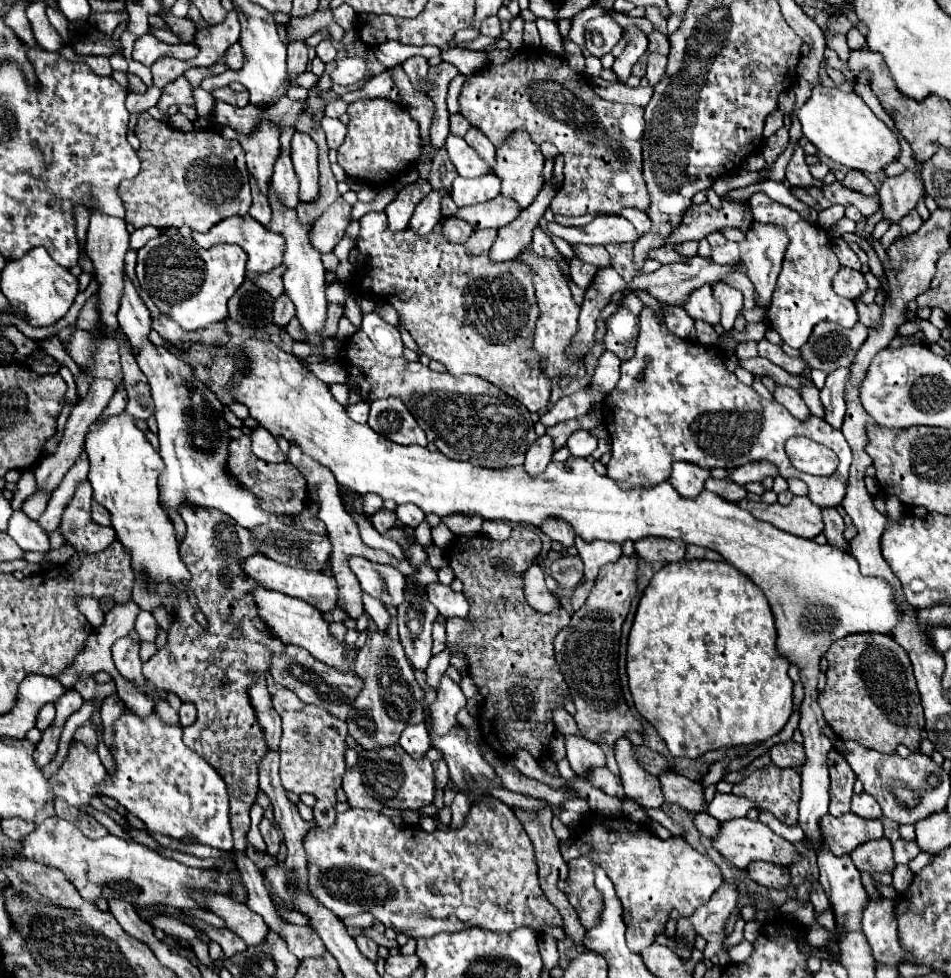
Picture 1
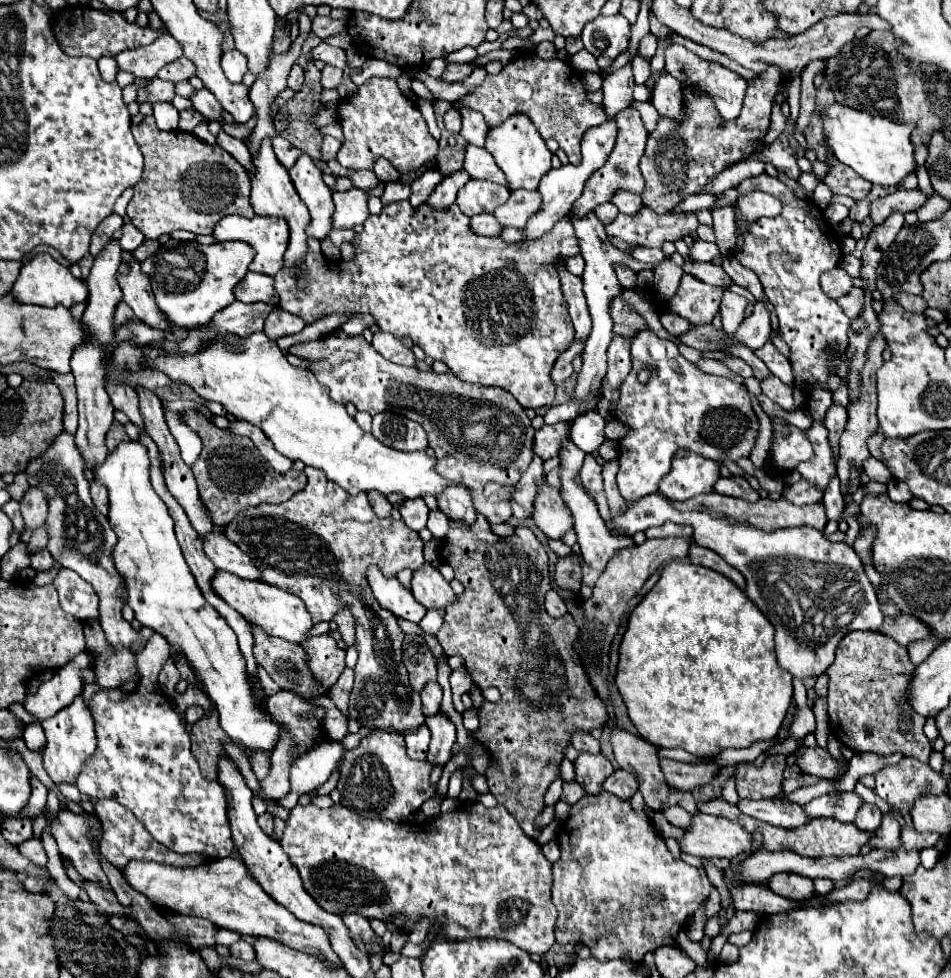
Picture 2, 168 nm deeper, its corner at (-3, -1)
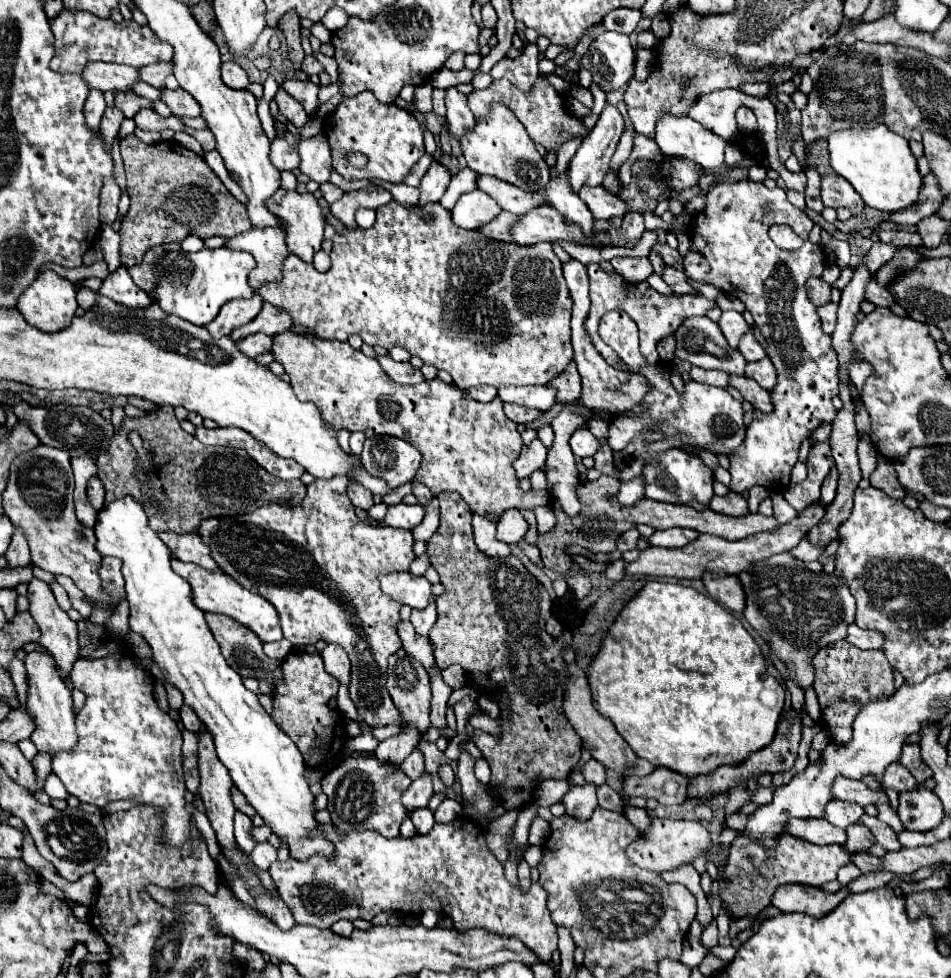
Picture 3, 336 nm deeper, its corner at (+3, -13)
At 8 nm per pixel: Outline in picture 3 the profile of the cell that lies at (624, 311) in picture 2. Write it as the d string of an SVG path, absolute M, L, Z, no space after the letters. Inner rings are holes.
M590 262L586 264L588 268L588 278L590 278L590 300L592 300L592 306L590 306L590 314L586 318L586 332L590 332L590 340L594 344L594 348L598 348L598 352L602 354L602 358L610 364L610 366L616 366L620 370L630 370L626 368L626 364L620 360L620 356L616 356L616 352L606 346L602 340L600 340L600 334L598 334L598 322L600 318L610 312L610 310L624 310L636 324L638 324L638 332L640 332L640 352L646 356L648 364L656 364L658 358L654 358L654 348L656 344L674 334L674 330L680 326L680 322L688 316L696 316L696 314L706 314L706 310L714 308L716 304L704 296L694 296L694 294L686 294L686 296L662 296L658 294L654 288L650 288L648 282L628 282L628 280L622 280L622 276L618 276L616 272L614 274L608 274L604 272L598 264Z

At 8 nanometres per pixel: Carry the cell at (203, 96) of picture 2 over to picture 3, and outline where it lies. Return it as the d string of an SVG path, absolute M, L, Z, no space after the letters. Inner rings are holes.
M160 88L162 92L162 102L168 104L168 108L172 110L174 116L200 116L200 106L196 104L196 100L182 88L176 90L168 90L168 88Z

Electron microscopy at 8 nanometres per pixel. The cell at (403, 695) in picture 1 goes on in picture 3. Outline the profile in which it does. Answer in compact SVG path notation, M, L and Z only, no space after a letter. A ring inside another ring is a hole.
M334 476L334 480L314 480L308 486L306 498L298 506L288 508L280 504L266 504L242 516L208 518L202 520L196 534L200 534L202 542L210 548L212 558L224 574L232 576L244 588L260 594L278 610L286 640L294 646L310 646L318 640L336 642L348 652L352 662L350 698L356 704L358 714L372 728L402 724L402 718L386 690L388 656L402 648L402 642L398 640L402 604L394 602L380 590L378 576L408 570L414 560L414 540L408 530L374 528L360 522L346 496L346 486L346 476Z

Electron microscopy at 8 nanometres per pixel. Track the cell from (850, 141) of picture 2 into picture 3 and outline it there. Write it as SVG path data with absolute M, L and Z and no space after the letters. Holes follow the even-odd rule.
M880 124L880 126L868 128L868 130L840 130L840 132L834 132L834 134L828 136L828 144L830 144L830 164L832 164L832 168L854 186L854 190L862 196L866 206L892 214L892 212L906 210L908 206L918 202L918 194L920 194L920 188L924 184L924 178L918 172L916 158L910 152L908 142L900 134L888 130L884 124Z

